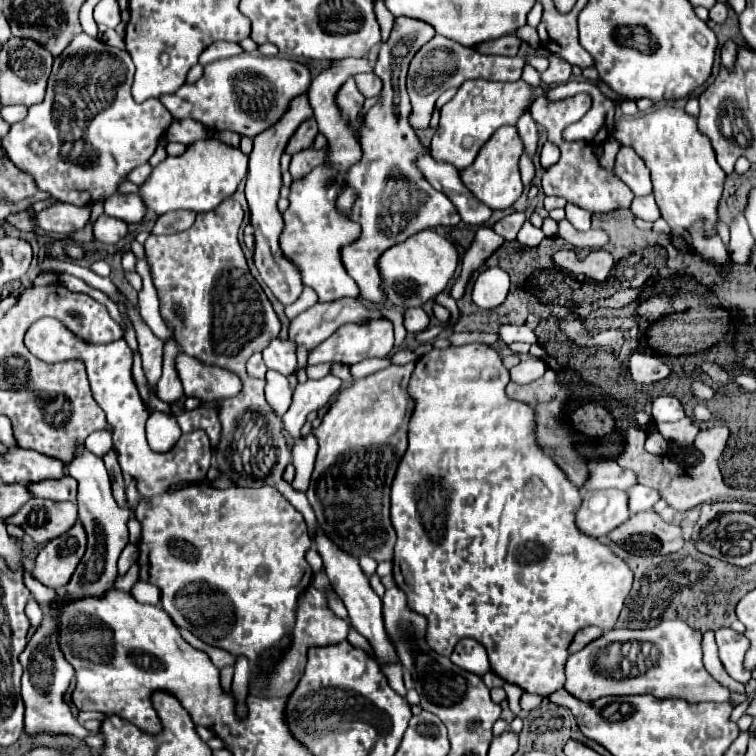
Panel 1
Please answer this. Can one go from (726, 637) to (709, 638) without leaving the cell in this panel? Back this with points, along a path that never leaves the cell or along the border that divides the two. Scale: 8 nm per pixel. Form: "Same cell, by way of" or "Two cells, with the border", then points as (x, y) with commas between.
Two cells, with the border (715, 632), (719, 658), (724, 664), (728, 675), (748, 687)

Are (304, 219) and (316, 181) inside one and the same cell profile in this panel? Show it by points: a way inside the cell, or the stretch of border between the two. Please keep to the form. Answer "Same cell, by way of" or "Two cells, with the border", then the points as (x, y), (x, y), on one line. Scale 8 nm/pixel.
Same cell, by way of (307, 200)

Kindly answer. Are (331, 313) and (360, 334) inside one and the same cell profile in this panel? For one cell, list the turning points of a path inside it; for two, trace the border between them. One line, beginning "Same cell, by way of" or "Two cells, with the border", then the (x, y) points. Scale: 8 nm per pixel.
Two cells, with the border (308, 366), (309, 350), (313, 350), (322, 341), (328, 339), (342, 325), (348, 323), (366, 324), (369, 320), (384, 318)

